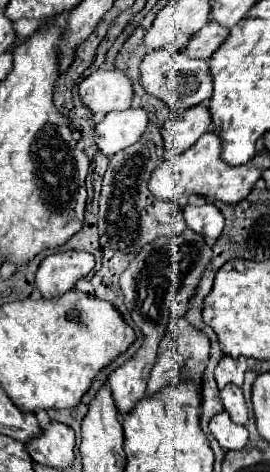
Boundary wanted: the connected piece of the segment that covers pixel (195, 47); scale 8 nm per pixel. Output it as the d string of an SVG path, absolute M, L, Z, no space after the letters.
M210 21L206 27L202 27L202 29L194 35L194 39L186 45L184 53L186 53L186 55L192 55L192 57L208 59L208 57L228 39L228 33L230 33L228 27Z

